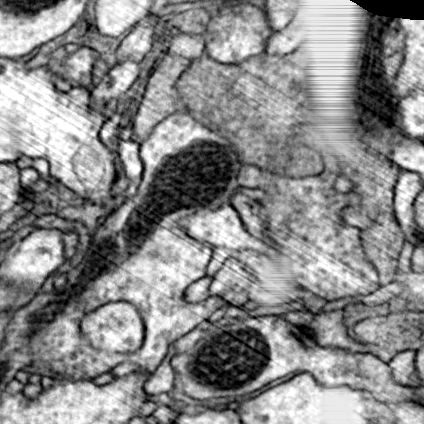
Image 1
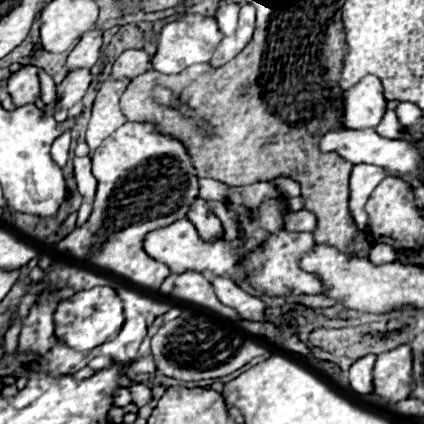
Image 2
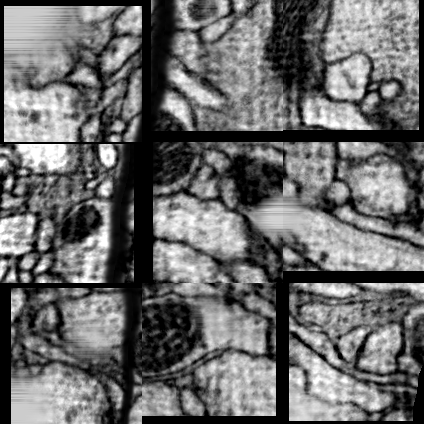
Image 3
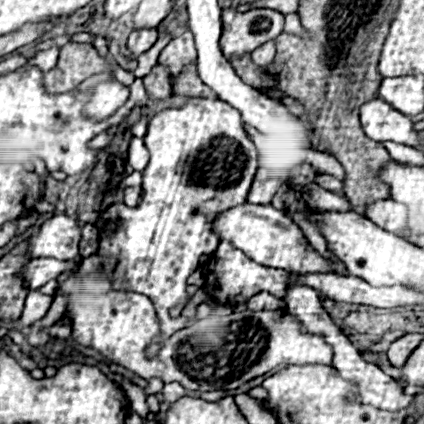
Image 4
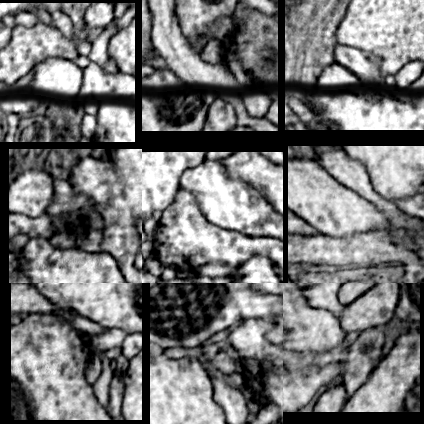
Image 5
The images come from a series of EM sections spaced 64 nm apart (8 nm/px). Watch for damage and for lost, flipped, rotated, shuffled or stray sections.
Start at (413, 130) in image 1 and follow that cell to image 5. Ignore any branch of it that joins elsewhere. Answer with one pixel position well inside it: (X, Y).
(367, 67)

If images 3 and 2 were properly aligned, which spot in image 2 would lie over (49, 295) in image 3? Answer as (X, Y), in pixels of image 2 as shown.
(42, 298)

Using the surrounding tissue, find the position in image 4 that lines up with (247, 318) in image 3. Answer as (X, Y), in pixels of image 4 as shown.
(315, 331)

